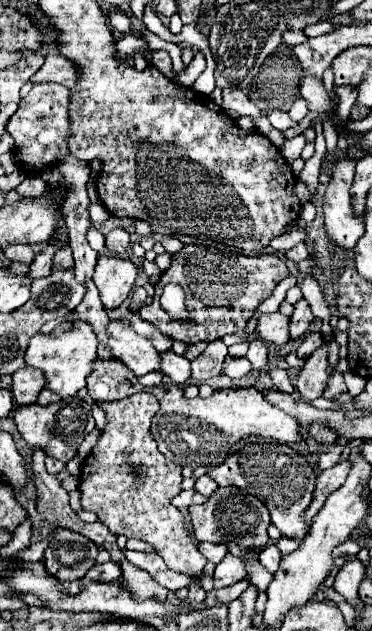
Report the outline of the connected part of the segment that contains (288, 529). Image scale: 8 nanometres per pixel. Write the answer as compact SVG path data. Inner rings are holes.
M231 454L221 466L215 466L209 470L209 476L219 486L235 486L249 490L255 498L259 498L269 514L271 522L281 530L283 536L303 540L307 532L307 524L301 522L301 514L307 510L313 498L315 488L315 474L309 462L301 454Z

